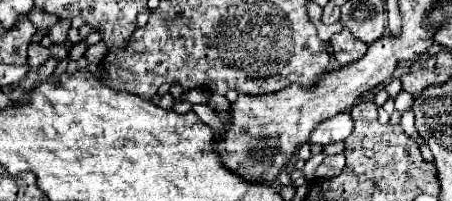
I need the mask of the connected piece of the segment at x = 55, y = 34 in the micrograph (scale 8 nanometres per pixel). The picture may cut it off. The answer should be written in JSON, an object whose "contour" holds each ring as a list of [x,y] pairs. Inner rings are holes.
{"contour":[[[61,19],[49,33],[51,41],[55,45],[65,45],[67,43],[67,33],[69,33],[69,27],[71,27],[71,19]]]}

